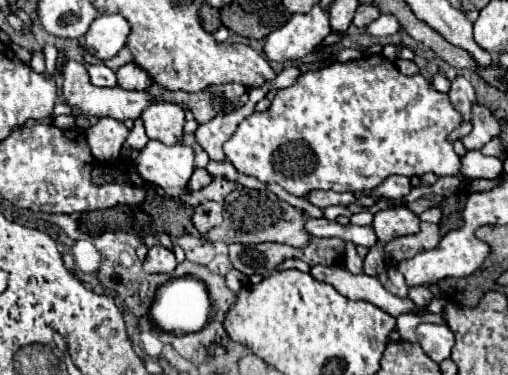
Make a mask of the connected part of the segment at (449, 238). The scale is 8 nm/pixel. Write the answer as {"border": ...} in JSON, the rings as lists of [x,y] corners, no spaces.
{"border":[[[472,191],[468,195],[462,217],[464,217],[464,225],[458,231],[446,233],[434,251],[422,251],[420,255],[398,263],[398,269],[404,275],[408,287],[412,287],[412,285],[430,285],[430,283],[436,283],[444,277],[468,277],[484,263],[484,259],[490,253],[490,247],[474,235],[474,231],[480,225],[484,225],[484,191]]]}

